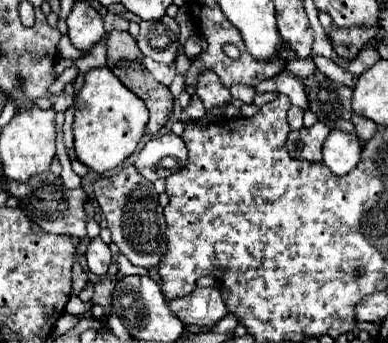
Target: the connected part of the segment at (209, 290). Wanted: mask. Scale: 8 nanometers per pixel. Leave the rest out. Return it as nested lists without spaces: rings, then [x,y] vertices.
[[[196,287],[186,297],[170,299],[168,307],[184,325],[198,327],[214,325],[228,313],[218,287]]]

